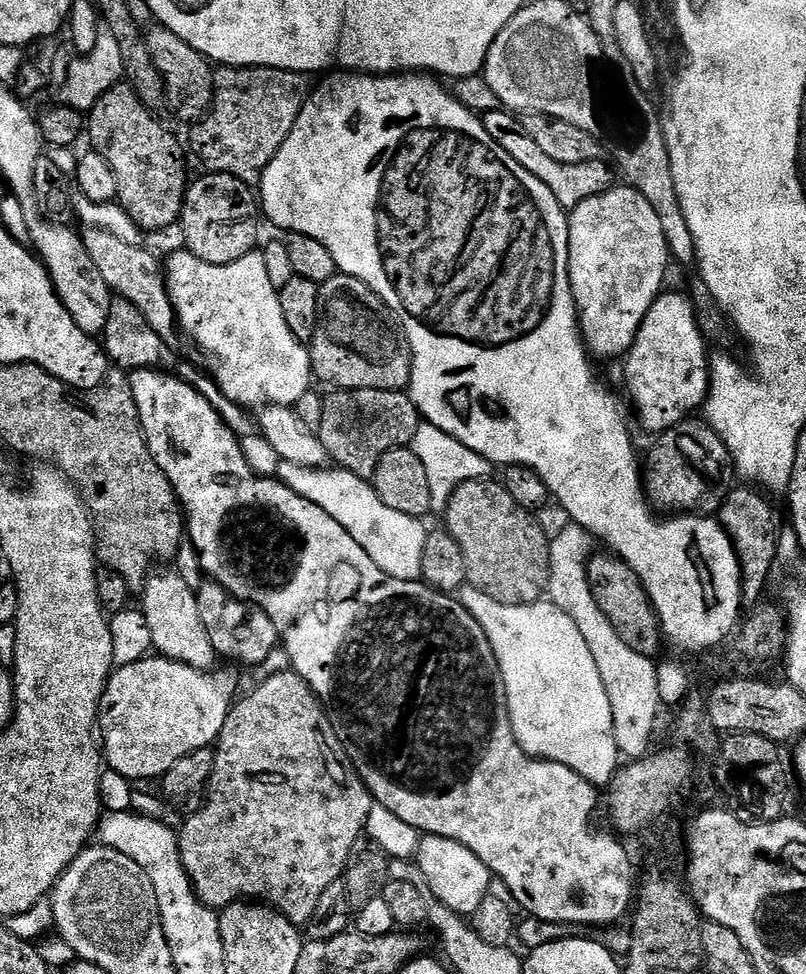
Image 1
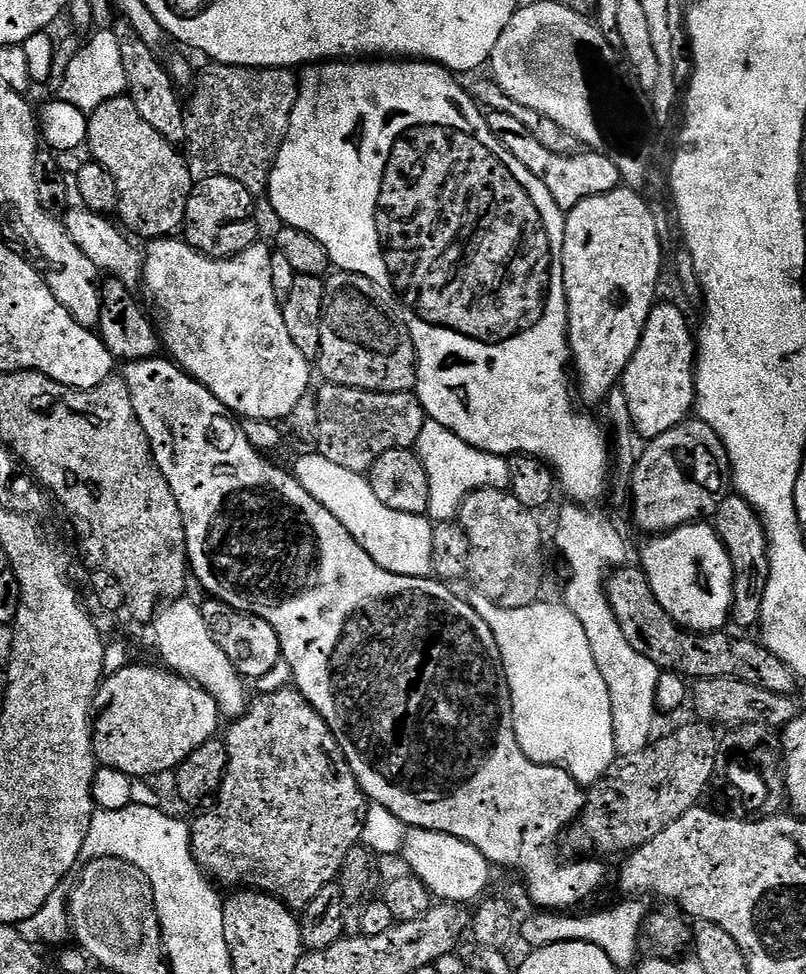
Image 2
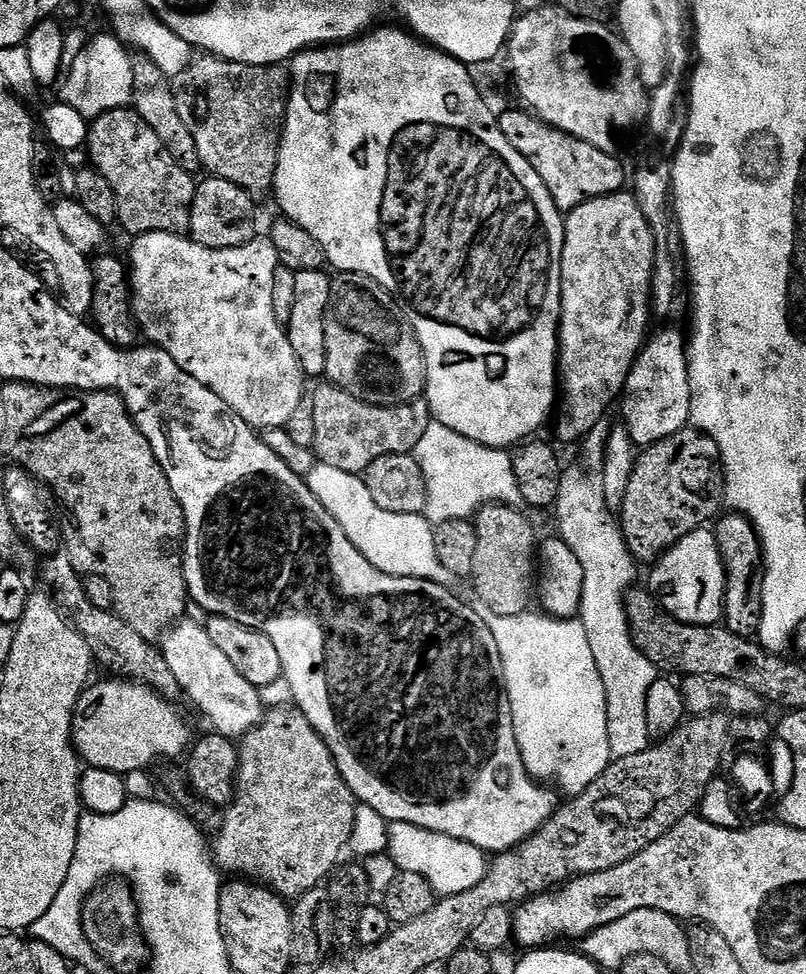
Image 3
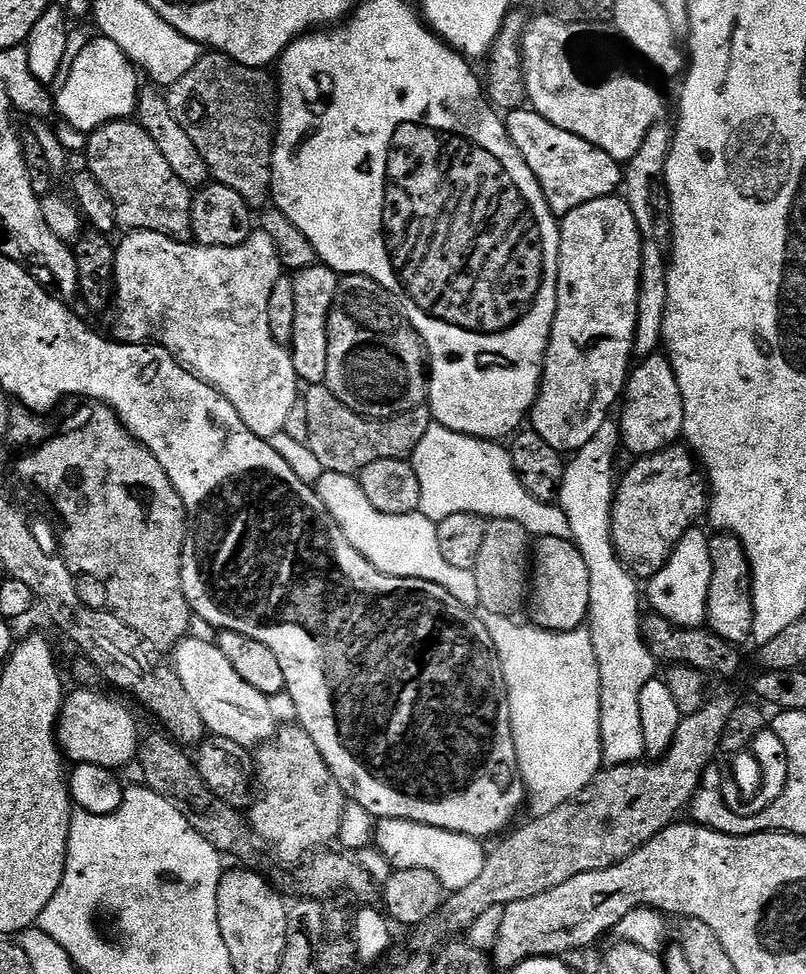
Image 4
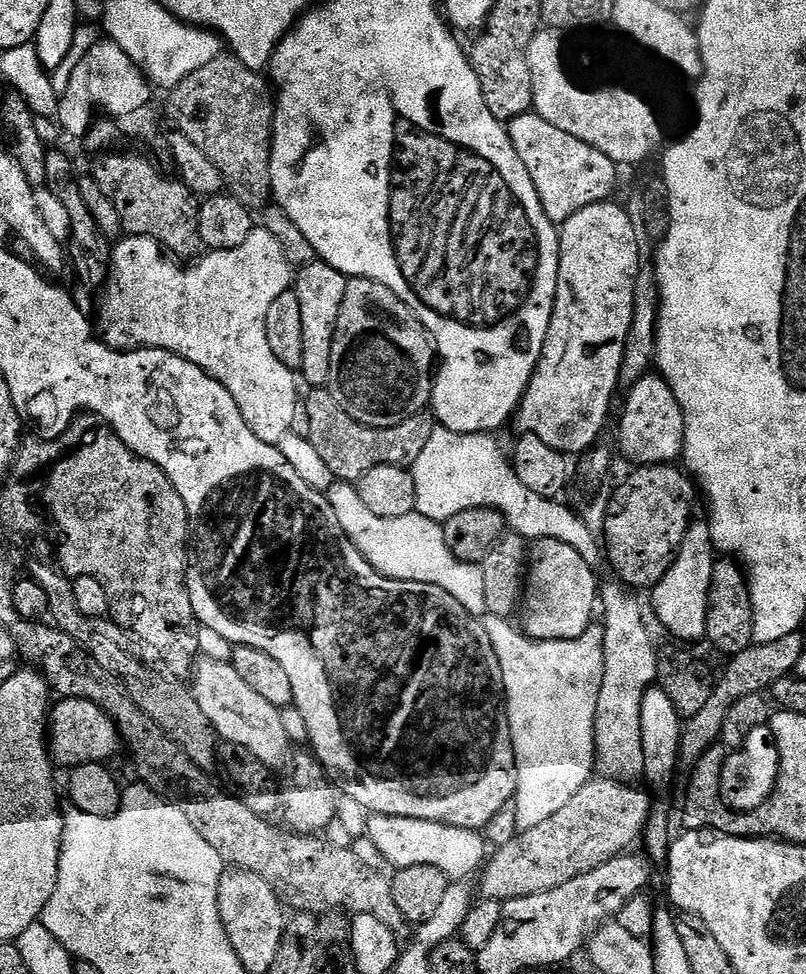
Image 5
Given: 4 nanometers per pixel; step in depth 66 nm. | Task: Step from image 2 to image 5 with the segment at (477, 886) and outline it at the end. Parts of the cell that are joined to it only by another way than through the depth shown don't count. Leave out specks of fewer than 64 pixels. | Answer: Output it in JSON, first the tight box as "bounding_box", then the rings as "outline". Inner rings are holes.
{"bounding_box":[367,814,486,882],"outline":[[[375,814],[369,815],[368,817],[368,830],[367,836],[372,839],[374,846],[378,846],[378,850],[382,854],[382,858],[389,865],[393,864],[393,869],[399,870],[401,868],[406,868],[410,866],[436,866],[438,870],[442,870],[443,874],[448,876],[449,881],[452,882],[464,882],[469,878],[467,876],[475,877],[477,873],[483,869],[486,863],[486,851],[484,852],[484,840],[479,831],[475,828],[455,828],[449,824],[439,824],[438,822],[430,822],[429,820],[415,820],[414,818],[406,818],[405,816],[378,816]]]}

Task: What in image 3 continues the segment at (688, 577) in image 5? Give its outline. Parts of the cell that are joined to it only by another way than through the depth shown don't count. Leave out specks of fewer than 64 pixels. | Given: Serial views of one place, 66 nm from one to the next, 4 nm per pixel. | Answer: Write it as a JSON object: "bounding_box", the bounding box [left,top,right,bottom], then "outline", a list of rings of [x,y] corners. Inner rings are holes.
{"bounding_box":[651,527,724,624],"outline":[[[707,527],[686,534],[655,561],[651,591],[661,607],[684,624],[721,623],[724,615],[724,563],[716,551],[716,537]]]}

